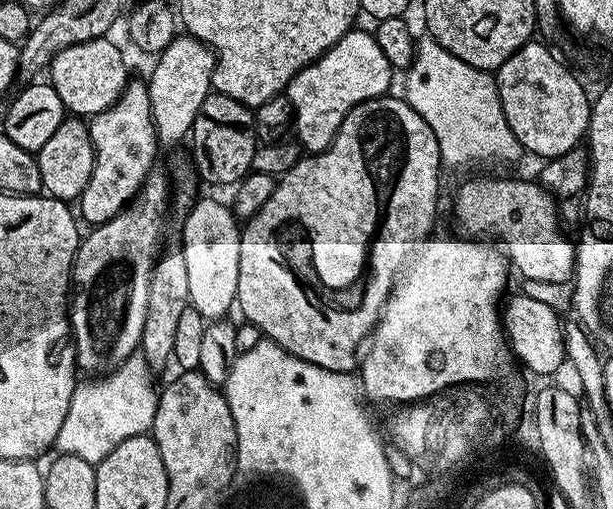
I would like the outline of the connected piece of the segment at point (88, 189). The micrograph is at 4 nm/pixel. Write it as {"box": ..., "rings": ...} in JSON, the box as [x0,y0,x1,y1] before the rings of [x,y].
{"box":[77,81,157,227],"rings":[[[128,81],[118,100],[104,111],[90,119],[91,143],[95,149],[93,176],[89,176],[89,184],[85,184],[83,195],[77,199],[77,210],[82,221],[92,227],[102,222],[113,220],[122,212],[136,192],[143,187],[143,181],[153,172],[151,166],[155,162],[155,146],[157,135],[151,101],[147,91],[147,82]]]}

